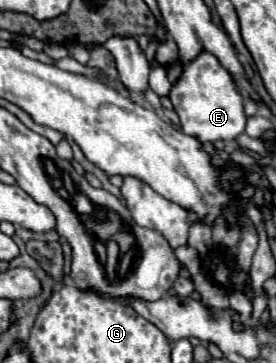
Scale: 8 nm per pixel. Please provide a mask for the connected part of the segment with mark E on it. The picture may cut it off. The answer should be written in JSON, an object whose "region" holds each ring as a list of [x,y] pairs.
{"region":[[[200,52],[194,60],[182,62],[182,74],[170,88],[170,102],[174,112],[180,118],[180,126],[184,134],[196,136],[202,142],[216,142],[216,140],[234,140],[244,132],[246,114],[242,106],[242,94],[234,84],[230,72],[218,62],[218,58],[210,52]]]}

